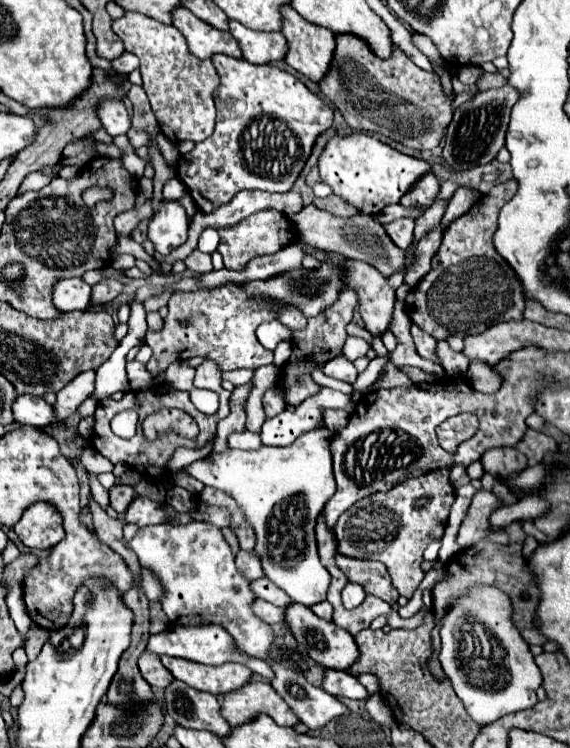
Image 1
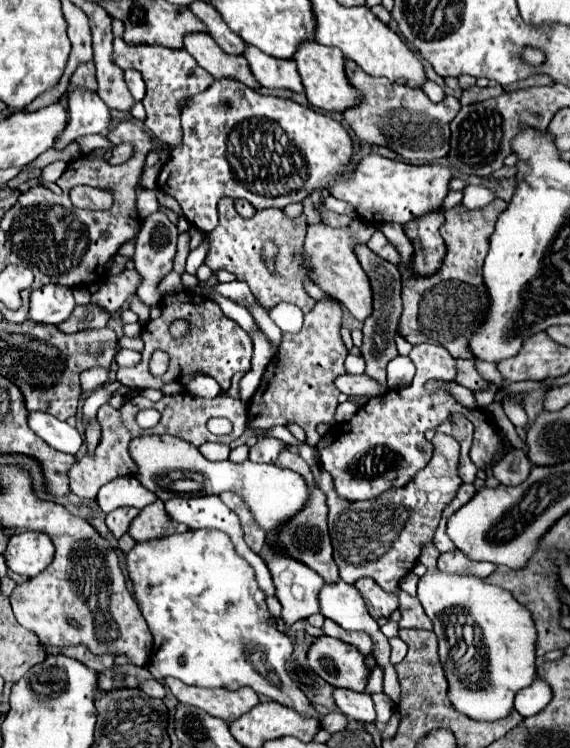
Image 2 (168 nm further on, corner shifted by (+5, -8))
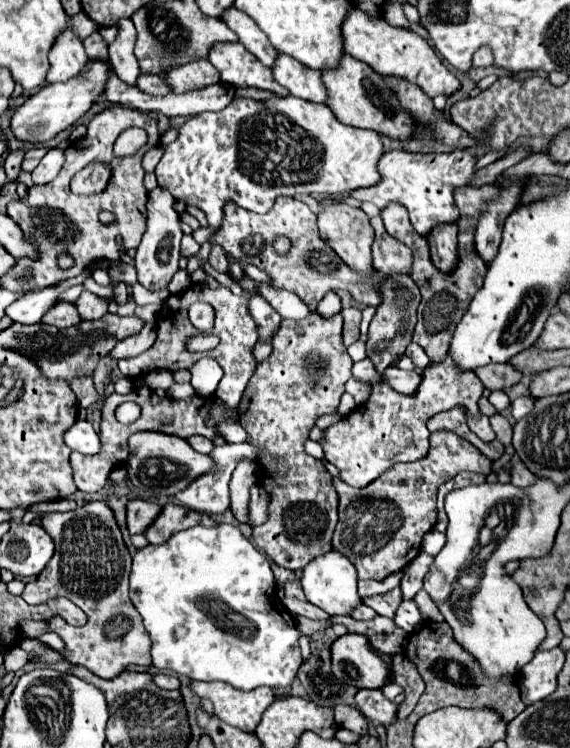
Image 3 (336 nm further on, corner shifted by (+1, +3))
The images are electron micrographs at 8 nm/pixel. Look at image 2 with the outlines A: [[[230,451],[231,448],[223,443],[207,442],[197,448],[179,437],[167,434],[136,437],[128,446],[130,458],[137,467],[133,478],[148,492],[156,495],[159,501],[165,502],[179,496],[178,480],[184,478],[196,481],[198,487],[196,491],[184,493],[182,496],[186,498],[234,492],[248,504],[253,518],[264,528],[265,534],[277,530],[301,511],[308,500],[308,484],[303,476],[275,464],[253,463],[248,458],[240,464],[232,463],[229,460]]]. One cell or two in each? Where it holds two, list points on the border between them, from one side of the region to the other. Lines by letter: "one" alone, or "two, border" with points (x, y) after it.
A: two, border (196, 448), (208, 459), (215, 461), (228, 460)

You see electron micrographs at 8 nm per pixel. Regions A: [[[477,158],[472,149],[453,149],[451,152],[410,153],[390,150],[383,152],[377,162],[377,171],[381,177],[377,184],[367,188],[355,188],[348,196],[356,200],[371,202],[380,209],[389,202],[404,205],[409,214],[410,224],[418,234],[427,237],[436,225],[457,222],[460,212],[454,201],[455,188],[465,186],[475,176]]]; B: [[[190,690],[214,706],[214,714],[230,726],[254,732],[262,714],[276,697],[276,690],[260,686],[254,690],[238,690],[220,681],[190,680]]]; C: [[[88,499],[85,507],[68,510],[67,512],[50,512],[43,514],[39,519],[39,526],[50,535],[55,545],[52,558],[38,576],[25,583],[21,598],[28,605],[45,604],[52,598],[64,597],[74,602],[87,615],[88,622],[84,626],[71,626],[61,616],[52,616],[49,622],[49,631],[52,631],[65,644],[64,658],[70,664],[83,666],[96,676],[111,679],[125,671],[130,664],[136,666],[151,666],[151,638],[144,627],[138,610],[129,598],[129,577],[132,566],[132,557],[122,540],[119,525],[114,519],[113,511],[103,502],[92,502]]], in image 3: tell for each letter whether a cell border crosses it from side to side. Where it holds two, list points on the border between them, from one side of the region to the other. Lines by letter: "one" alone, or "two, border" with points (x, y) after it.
A: one
B: one
C: one

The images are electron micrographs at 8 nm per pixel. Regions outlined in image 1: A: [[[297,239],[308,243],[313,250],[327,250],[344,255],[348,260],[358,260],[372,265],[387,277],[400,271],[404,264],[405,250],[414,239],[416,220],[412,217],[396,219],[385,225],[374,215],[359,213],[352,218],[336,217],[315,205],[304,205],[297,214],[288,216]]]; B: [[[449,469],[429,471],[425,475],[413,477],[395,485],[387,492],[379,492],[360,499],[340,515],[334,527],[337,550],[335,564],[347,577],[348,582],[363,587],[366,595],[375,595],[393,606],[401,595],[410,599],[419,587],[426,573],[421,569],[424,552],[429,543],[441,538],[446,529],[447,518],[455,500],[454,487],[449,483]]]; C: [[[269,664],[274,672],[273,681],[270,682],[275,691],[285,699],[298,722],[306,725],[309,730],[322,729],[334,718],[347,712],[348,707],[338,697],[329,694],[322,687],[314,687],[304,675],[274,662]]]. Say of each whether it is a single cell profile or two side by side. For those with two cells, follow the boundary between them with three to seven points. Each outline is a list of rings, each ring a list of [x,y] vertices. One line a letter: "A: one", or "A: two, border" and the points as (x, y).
A: two, border (384, 225), (383, 227), (388, 237), (404, 250)
B: two, border (337, 550), (349, 557), (380, 560), (386, 567), (391, 584), (399, 595)
C: one

